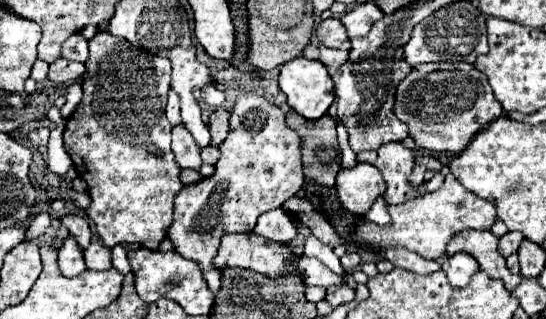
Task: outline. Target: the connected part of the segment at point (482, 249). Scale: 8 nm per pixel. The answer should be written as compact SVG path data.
M462 230L460 234L452 236L452 242L448 244L446 256L452 256L456 252L468 252L476 258L480 264L480 270L486 272L490 278L502 280L506 290L514 290L522 276L510 274L506 268L506 260L498 254L498 238L490 230Z

